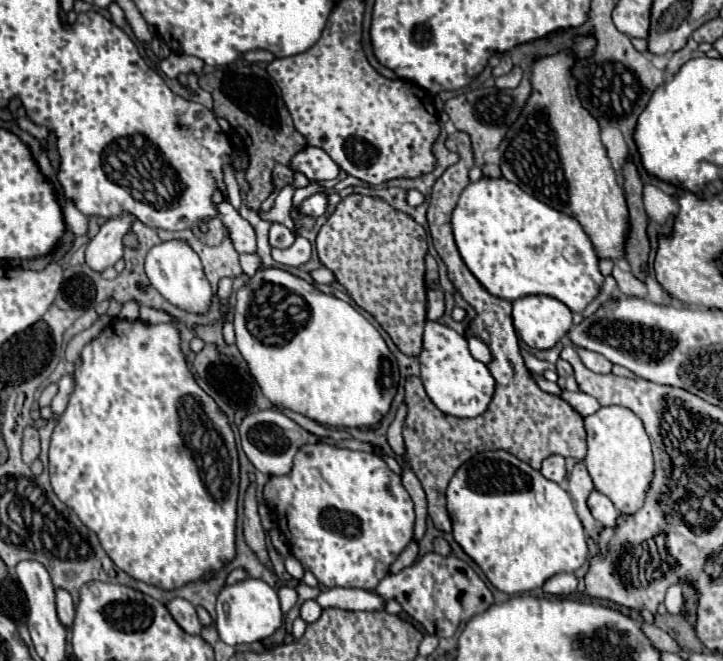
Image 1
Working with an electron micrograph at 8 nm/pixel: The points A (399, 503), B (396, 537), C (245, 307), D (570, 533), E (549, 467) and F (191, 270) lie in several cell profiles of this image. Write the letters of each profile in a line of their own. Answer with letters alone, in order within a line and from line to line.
A B
C
D
E
F

